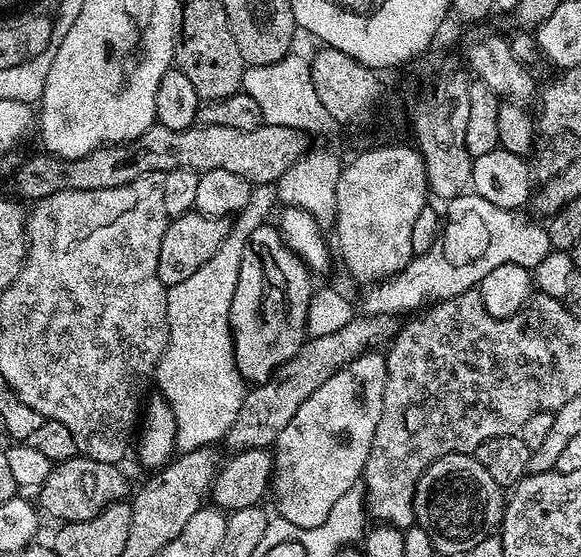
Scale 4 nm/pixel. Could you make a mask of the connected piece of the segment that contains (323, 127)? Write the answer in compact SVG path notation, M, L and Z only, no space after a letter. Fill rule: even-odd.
M298 52L285 55L281 60L264 66L247 66L243 71L242 93L253 96L261 107L261 116L269 126L284 126L302 130L308 135L323 134L333 126L329 112L321 104L313 88L311 63Z

